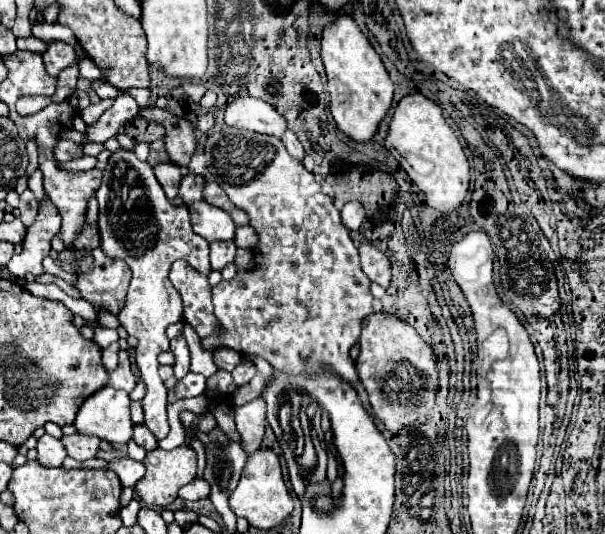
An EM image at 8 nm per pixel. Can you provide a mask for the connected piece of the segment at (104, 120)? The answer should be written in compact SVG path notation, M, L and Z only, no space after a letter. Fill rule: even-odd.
M127 93L117 95L113 107L109 107L93 125L87 125L85 139L81 141L81 145L93 143L93 141L105 143L107 139L115 137L127 121L137 117L137 111L139 111L139 105L131 95L127 95Z

